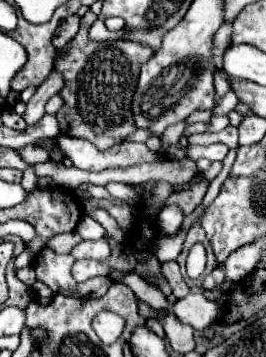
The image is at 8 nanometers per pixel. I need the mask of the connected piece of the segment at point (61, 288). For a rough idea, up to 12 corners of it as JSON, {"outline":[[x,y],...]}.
{"outline":[[39,252],[33,268],[37,280],[53,292],[71,296],[70,254]]}

